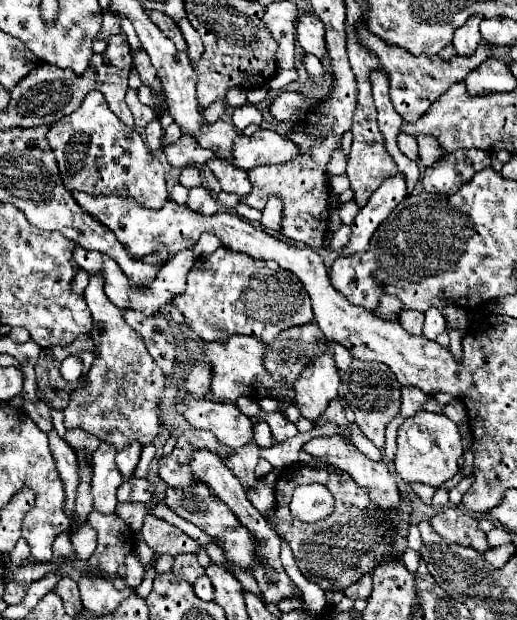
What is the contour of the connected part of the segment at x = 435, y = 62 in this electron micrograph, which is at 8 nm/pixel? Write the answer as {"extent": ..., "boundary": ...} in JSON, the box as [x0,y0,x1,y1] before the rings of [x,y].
{"extent":[358,22,492,122],"boundary":[[[360,22],[358,26],[358,38],[384,64],[388,78],[390,78],[392,106],[402,116],[404,122],[416,122],[432,106],[432,102],[442,96],[442,92],[446,92],[456,82],[464,82],[468,72],[472,72],[476,66],[482,64],[482,60],[488,60],[492,56],[492,48],[486,46],[486,42],[482,40],[472,56],[454,56],[452,60],[442,60],[440,56],[412,56],[398,46],[386,46],[386,42],[382,42],[378,36],[366,30],[364,22]]]}

